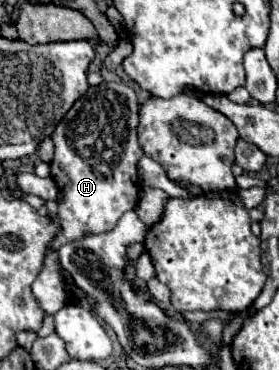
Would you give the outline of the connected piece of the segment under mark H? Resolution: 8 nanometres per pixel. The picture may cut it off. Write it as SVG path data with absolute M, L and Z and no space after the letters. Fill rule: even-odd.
M103 83L99 87L89 87L65 113L65 119L57 123L51 139L55 143L55 157L51 161L51 177L55 179L59 193L59 231L53 237L39 277L33 283L33 295L37 297L39 305L45 313L57 313L65 303L65 283L59 263L59 247L71 241L77 241L85 235L97 235L111 231L123 213L137 207L139 201L139 179L137 179L137 161L143 157L143 149L137 141L137 125L139 125L139 103L135 91L125 83Z

